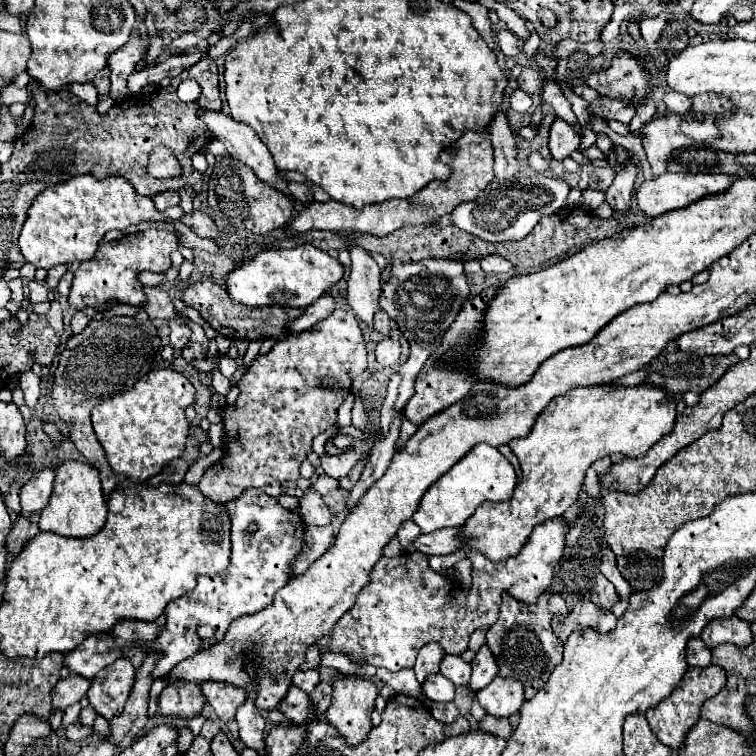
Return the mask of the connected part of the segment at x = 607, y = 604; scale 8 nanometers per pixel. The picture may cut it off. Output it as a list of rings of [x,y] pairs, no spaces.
[[[600,574],[600,576],[596,578],[596,588],[594,588],[594,592],[592,592],[592,602],[594,602],[598,608],[602,608],[602,610],[610,610],[618,600],[620,600],[620,596],[618,596],[616,588]]]

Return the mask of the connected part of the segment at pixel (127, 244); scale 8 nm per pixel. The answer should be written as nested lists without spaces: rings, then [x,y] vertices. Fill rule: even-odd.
[[[156,228],[128,234],[128,236],[122,236],[120,240],[114,240],[114,242],[100,244],[94,258],[88,262],[82,262],[80,268],[74,272],[72,288],[68,294],[68,304],[74,310],[84,310],[84,308],[92,306],[98,312],[104,312],[106,308],[110,308],[110,302],[130,304],[130,306],[144,304],[146,296],[142,292],[142,284],[138,280],[138,274],[142,270],[166,272],[172,266],[170,254],[176,248],[178,248],[176,234],[168,232],[168,230],[156,230]]]

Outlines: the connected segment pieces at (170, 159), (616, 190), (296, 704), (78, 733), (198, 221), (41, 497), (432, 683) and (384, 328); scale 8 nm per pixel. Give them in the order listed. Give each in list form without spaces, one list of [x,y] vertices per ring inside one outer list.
[[[156,146],[150,152],[148,172],[154,178],[178,178],[178,176],[182,176],[182,166],[170,148]]]
[[[626,158],[624,168],[620,172],[616,172],[612,186],[606,190],[606,202],[612,208],[616,208],[618,212],[626,212],[630,208],[636,178],[638,178],[638,168],[630,158]]]
[[[296,686],[288,690],[288,698],[284,700],[284,704],[280,704],[280,712],[284,712],[292,722],[298,722],[298,724],[308,724],[318,718],[308,694]]]
[[[74,722],[66,728],[66,738],[68,740],[74,740],[74,742],[80,742],[82,738],[88,738],[92,734],[92,728],[88,726],[82,726],[80,722]]]
[[[194,212],[192,216],[186,216],[182,222],[202,238],[210,238],[210,240],[220,240],[222,238],[222,232],[218,230],[218,226],[216,226],[216,222],[210,214]]]
[[[46,466],[38,474],[34,474],[22,488],[20,500],[22,500],[22,514],[34,514],[42,512],[42,508],[48,504],[48,498],[52,494],[54,484],[54,468]]]
[[[432,674],[432,678],[428,678],[428,682],[424,682],[422,690],[424,690],[424,696],[434,702],[452,702],[454,700],[454,684],[448,678],[444,678],[442,674]]]
[[[378,310],[374,314],[374,330],[380,334],[388,334],[390,332],[390,318],[384,310]]]

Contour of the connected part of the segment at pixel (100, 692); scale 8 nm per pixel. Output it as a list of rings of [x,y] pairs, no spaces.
[[[118,658],[114,664],[106,666],[88,690],[90,706],[106,720],[112,720],[124,710],[128,694],[134,686],[134,666],[128,658]]]

